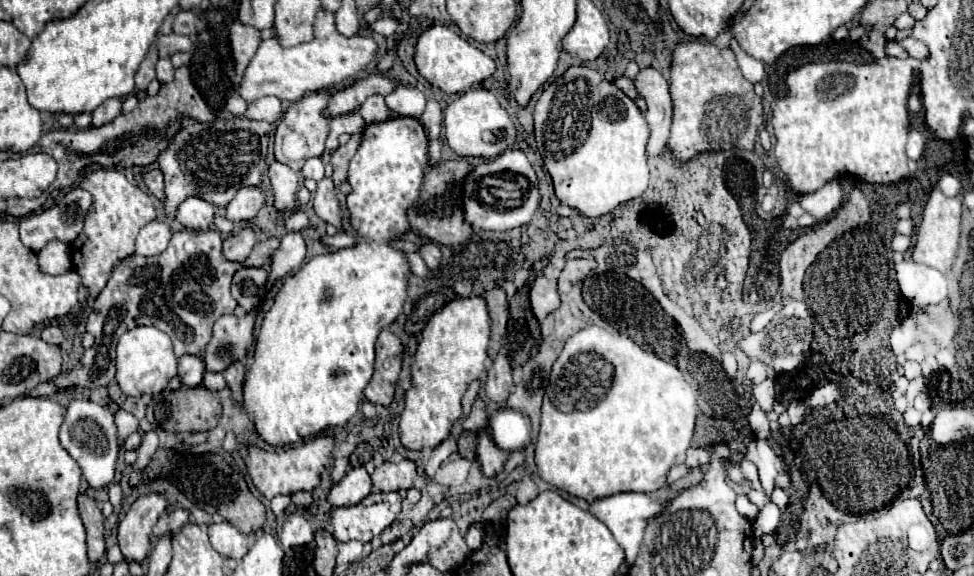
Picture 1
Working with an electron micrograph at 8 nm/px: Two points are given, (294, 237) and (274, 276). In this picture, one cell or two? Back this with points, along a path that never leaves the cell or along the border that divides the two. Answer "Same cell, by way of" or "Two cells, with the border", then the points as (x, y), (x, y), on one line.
Same cell, by way of (290, 257)

